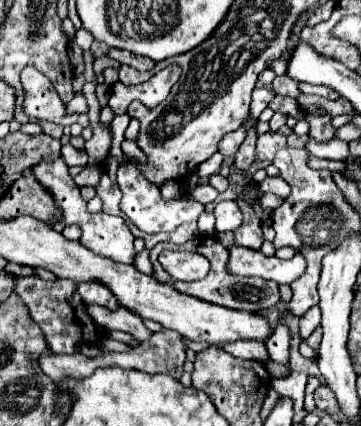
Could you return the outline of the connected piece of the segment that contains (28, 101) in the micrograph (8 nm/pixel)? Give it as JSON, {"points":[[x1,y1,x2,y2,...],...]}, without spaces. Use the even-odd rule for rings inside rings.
{"points":[[24,68,20,74,24,88,22,110,34,120,54,120,60,124,80,124,82,128,92,128,88,114,66,114,64,102,56,96,52,82,36,68]]}

